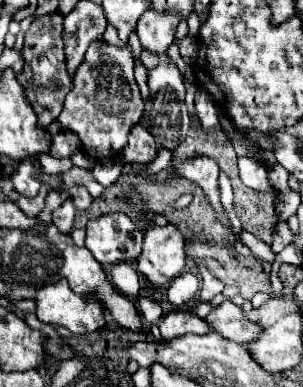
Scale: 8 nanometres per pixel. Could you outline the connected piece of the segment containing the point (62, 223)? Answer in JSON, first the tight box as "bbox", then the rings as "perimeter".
{"bbox":[51,199,75,233],"perimeter":[[[65,199],[63,205],[53,211],[51,223],[53,223],[61,233],[69,233],[71,227],[73,227],[73,217],[75,217],[75,207],[73,207],[71,199]]]}

